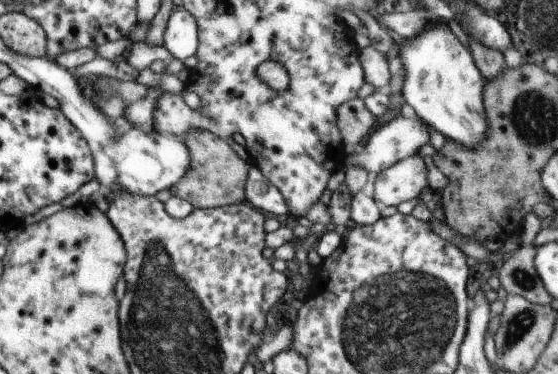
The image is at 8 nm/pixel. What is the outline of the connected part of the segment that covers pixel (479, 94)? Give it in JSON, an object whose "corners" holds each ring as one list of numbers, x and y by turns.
{"corners":[[445,23,423,29,415,38,406,40,403,47,396,44,392,54,401,59,405,69,405,82,398,94,400,102,411,105,422,122,451,142,466,148,483,143,489,125,484,106,486,81,477,69,470,49,459,42]]}

